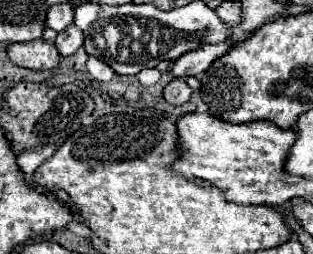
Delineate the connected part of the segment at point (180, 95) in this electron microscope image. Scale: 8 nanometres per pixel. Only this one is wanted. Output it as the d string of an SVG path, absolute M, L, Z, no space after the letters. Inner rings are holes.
M174 78L164 88L164 100L168 104L184 104L190 100L190 96L192 96L192 88L186 84L184 78Z

